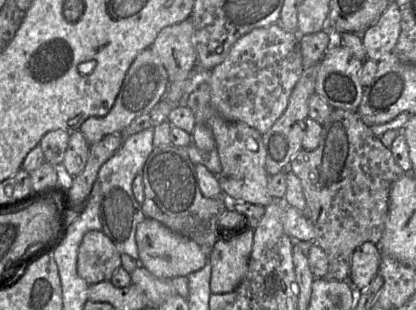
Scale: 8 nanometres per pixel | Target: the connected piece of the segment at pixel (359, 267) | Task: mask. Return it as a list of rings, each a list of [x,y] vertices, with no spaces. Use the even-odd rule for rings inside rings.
[[[364,242],[358,246],[350,264],[350,282],[357,290],[364,290],[378,273],[381,253],[376,244]]]

